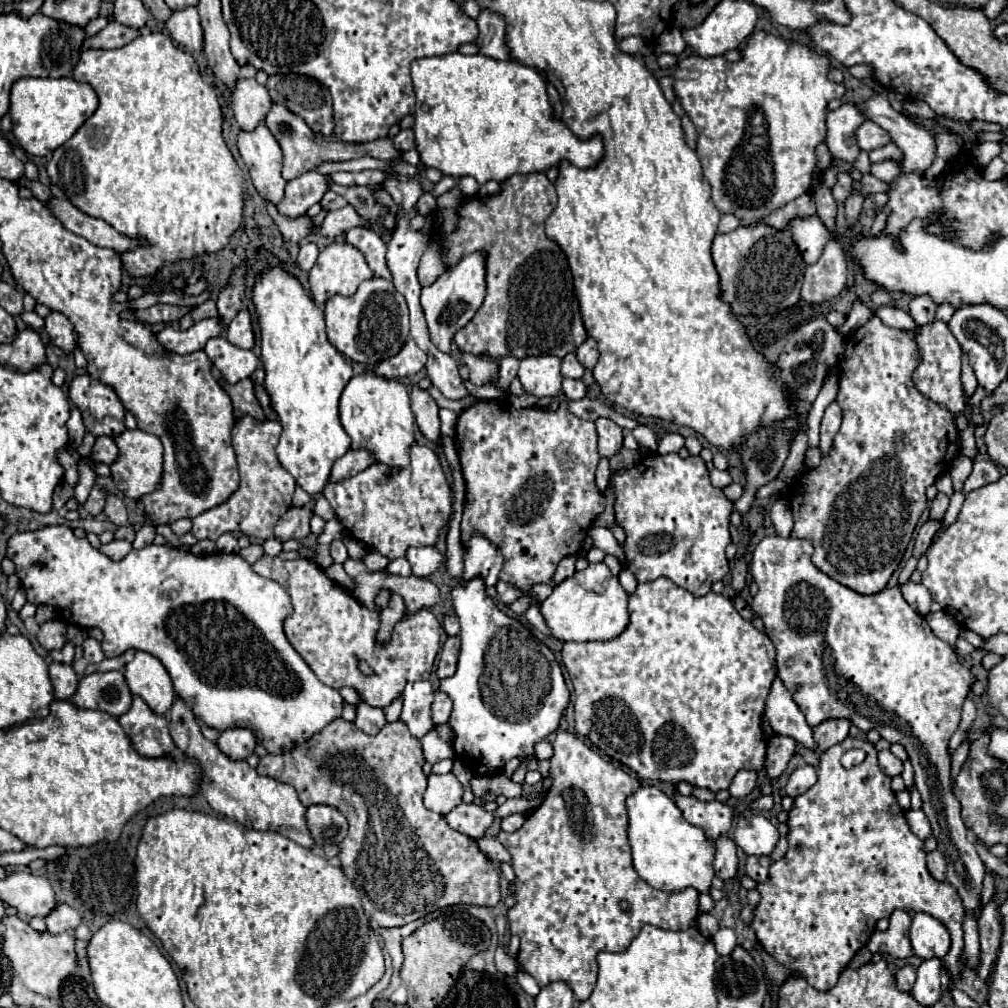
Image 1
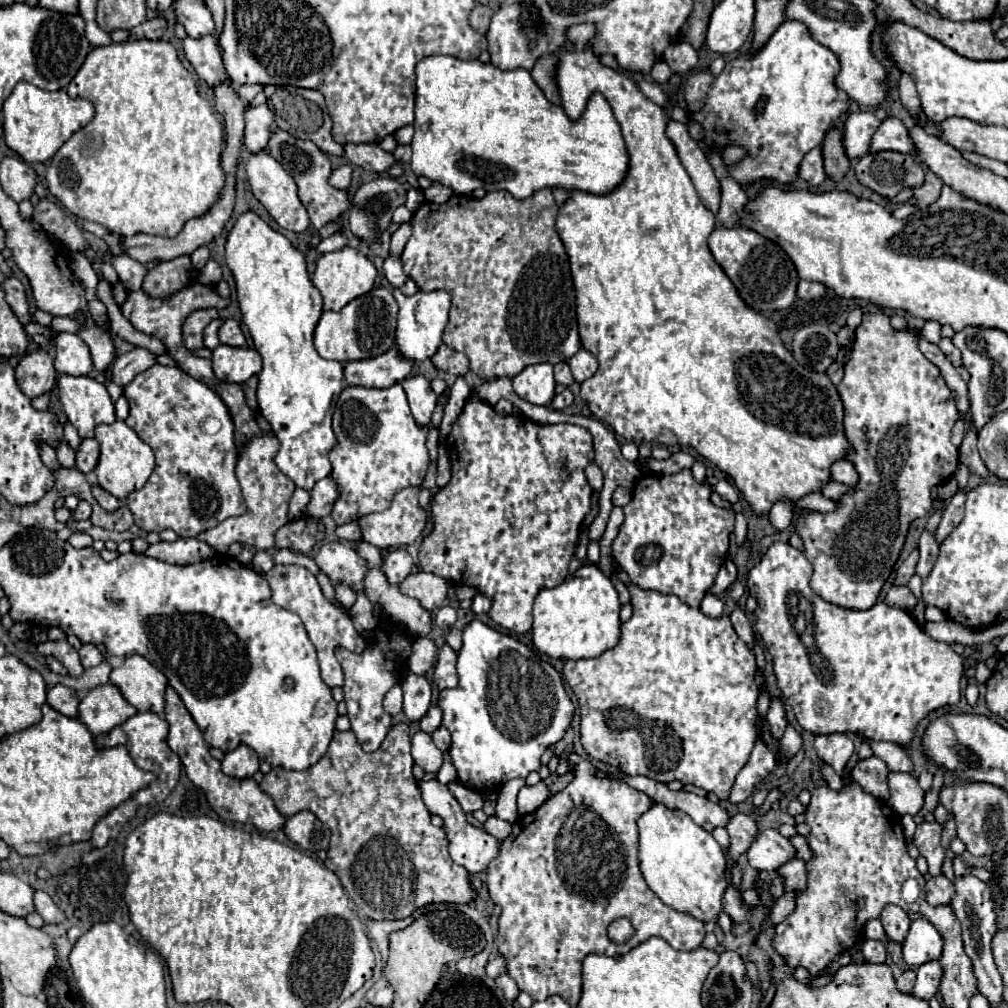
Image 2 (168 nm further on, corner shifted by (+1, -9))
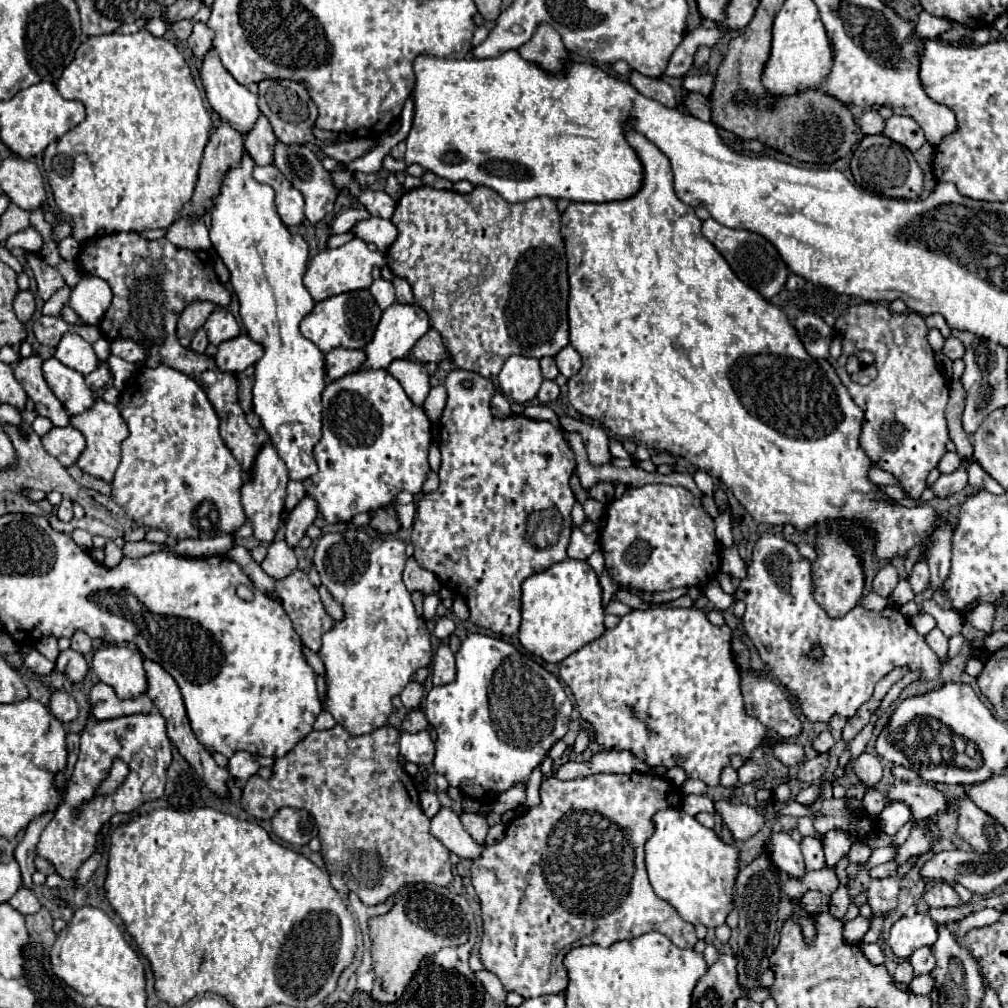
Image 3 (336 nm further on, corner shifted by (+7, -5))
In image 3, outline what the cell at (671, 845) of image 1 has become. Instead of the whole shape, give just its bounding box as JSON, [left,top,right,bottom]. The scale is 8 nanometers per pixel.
[646,809,740,929]

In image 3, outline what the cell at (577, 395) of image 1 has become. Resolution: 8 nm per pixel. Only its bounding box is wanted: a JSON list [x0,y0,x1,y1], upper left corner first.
[538,381,558,403]

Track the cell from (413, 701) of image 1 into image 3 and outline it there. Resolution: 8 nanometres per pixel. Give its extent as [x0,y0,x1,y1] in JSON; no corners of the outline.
[400,681,424,709]

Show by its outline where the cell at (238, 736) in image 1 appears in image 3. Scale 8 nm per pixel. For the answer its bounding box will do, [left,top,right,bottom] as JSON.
[228,751,260,781]

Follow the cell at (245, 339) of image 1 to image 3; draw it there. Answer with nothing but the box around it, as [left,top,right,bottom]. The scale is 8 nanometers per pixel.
[204,309,240,345]

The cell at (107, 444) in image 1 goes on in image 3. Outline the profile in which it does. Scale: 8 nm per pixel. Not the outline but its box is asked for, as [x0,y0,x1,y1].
[42,427,84,467]

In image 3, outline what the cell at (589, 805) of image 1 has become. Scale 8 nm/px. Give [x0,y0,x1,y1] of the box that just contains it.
[470,773,698,999]

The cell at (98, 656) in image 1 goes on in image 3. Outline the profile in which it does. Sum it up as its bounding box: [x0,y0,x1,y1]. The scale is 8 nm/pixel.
[72,631,92,655]

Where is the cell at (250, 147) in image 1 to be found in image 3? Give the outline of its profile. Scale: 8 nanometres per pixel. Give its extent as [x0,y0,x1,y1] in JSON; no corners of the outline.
[254,165,304,227]

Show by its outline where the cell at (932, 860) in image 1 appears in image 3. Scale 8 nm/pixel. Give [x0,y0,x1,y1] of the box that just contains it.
[924,883,962,907]

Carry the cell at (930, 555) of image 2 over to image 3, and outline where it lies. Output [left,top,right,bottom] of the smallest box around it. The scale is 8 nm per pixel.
[910,561,930,593]

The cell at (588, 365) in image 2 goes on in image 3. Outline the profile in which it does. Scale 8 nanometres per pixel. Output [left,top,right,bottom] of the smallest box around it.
[554,345,582,377]

